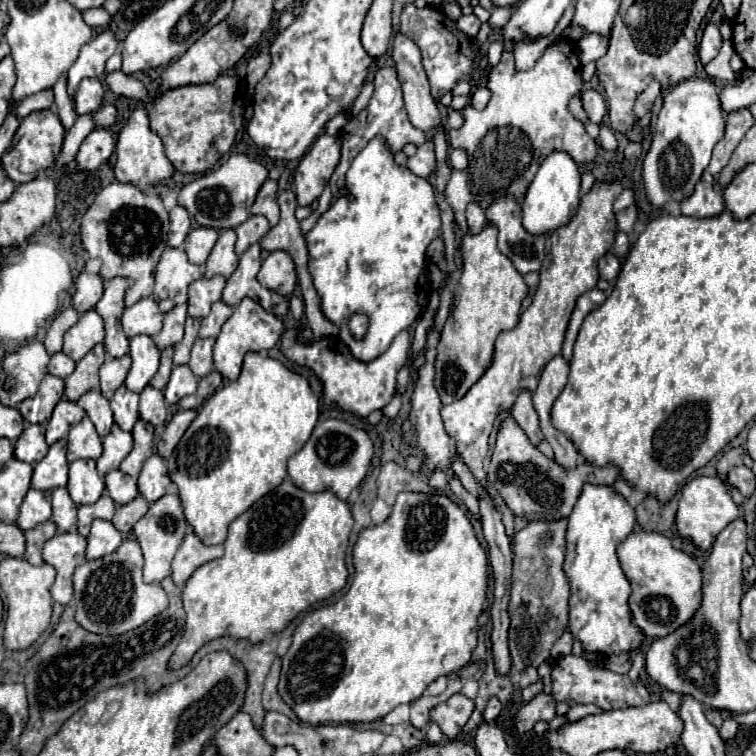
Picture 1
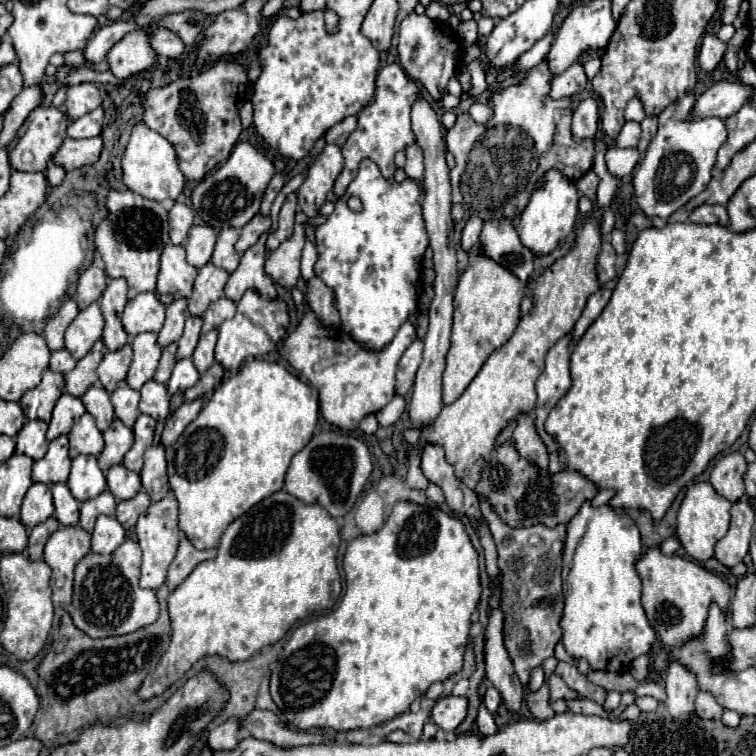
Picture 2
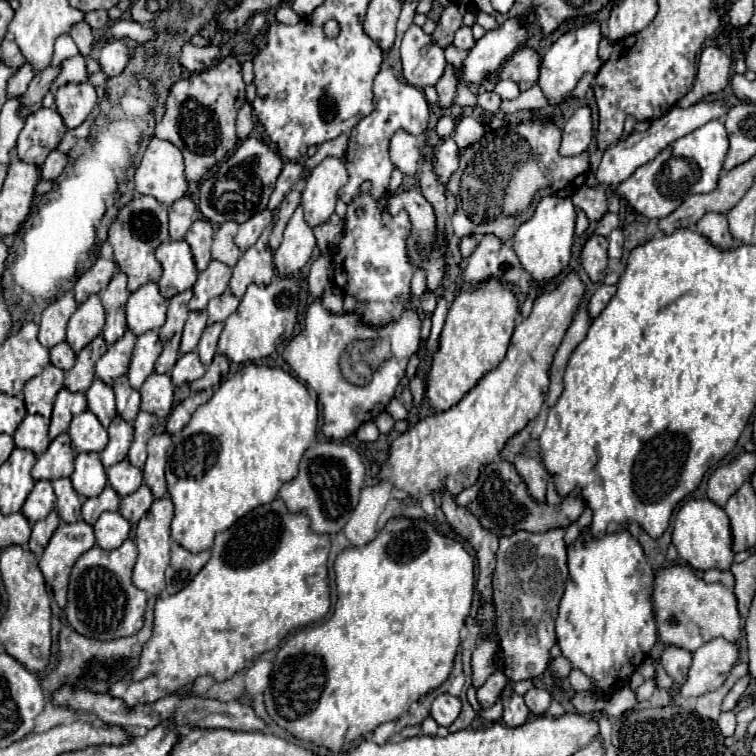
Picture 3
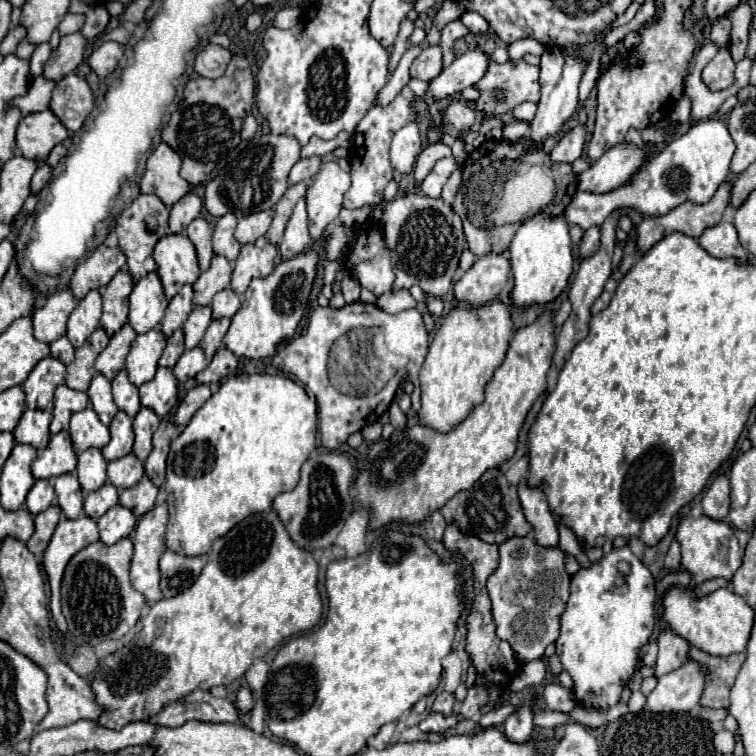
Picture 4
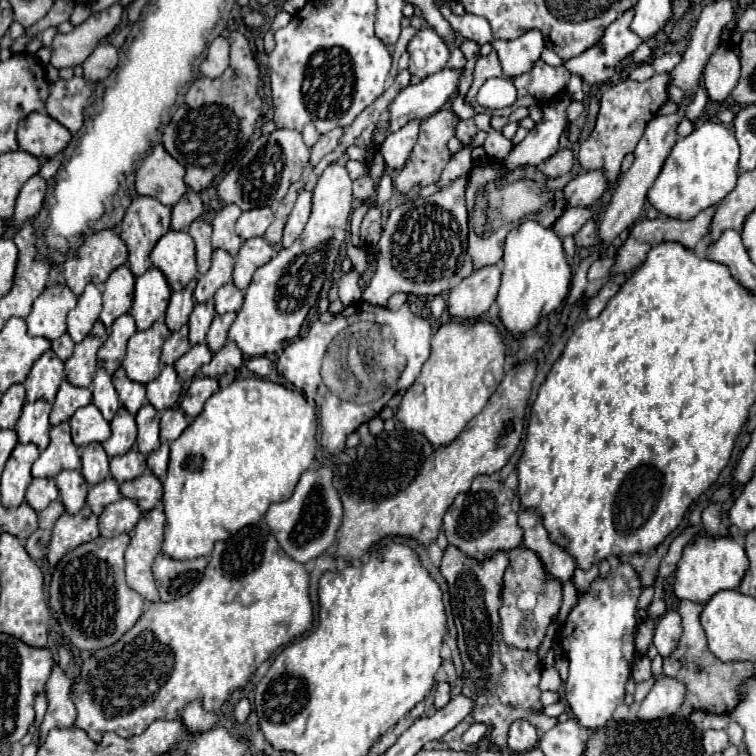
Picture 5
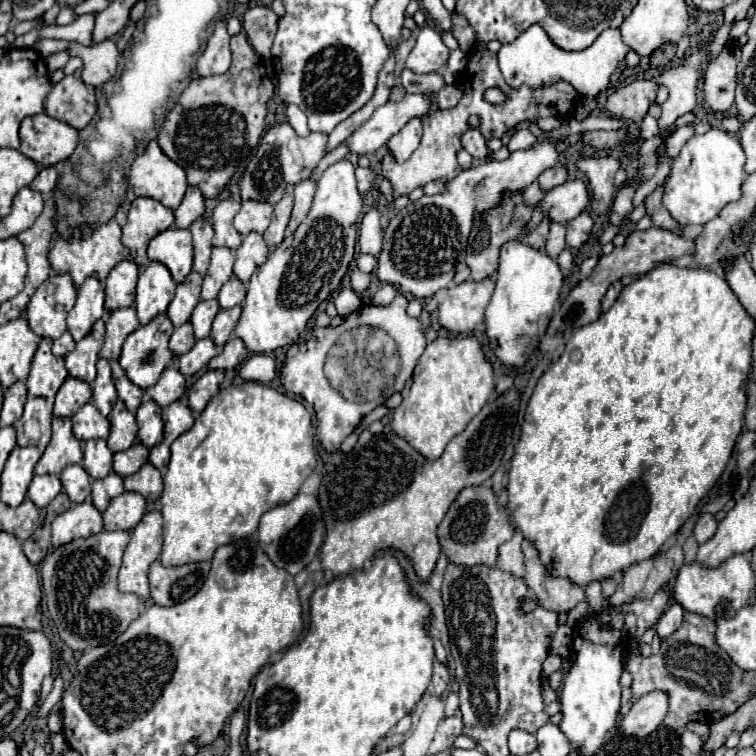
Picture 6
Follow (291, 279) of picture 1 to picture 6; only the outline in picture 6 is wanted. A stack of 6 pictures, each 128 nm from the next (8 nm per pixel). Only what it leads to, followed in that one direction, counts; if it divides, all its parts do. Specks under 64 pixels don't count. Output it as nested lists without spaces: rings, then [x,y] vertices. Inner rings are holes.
[[[304,180],[304,182],[296,184],[294,210],[292,210],[292,218],[288,224],[288,234],[292,234],[300,226],[300,222],[308,216],[310,206],[312,206],[312,198],[314,198],[314,190],[316,190],[316,182],[312,182],[312,180]]]

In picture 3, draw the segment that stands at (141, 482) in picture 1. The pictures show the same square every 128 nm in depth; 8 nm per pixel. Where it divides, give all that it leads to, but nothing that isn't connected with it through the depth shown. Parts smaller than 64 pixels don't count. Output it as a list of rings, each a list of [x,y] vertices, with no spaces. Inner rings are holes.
[[[166,432],[152,436],[148,442],[148,460],[144,464],[144,484],[152,490],[154,498],[162,498],[166,490],[164,466],[166,466],[166,450],[170,446],[170,436]]]

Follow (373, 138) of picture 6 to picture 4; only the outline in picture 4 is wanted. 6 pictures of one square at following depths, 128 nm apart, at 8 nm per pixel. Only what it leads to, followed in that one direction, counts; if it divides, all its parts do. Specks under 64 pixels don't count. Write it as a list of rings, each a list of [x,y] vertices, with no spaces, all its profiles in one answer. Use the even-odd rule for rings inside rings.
[[[480,46],[458,56],[452,62],[452,66],[444,68],[430,82],[430,94],[434,96],[434,102],[460,94],[464,88],[476,84],[486,74],[488,62],[490,62],[490,56]]]

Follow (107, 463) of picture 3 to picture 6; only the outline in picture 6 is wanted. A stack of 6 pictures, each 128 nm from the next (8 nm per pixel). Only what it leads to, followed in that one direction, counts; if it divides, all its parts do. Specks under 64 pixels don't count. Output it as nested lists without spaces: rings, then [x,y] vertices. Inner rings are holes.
[[[118,400],[116,406],[112,408],[108,420],[110,420],[110,436],[106,440],[108,448],[112,452],[128,450],[134,444],[136,434],[138,434],[138,426],[136,426],[134,414],[126,410],[122,400]]]

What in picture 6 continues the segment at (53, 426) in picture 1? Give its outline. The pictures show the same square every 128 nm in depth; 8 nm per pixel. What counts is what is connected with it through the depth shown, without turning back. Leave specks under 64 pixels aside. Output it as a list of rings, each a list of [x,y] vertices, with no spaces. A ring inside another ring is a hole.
[[[68,376],[60,386],[54,402],[54,416],[72,418],[76,410],[92,398],[92,388],[88,382]]]

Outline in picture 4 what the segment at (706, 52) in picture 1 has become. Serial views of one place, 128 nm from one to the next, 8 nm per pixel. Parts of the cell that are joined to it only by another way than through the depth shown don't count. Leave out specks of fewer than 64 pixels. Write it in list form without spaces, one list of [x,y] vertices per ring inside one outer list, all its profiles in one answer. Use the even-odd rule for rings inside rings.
[[[722,49],[702,70],[702,80],[704,84],[716,92],[732,86],[734,82],[734,60],[729,49]],[[684,94],[678,102],[676,102],[676,106],[674,106],[674,110],[670,113],[670,117],[676,123],[684,123],[689,121],[691,113],[691,99],[689,96]]]

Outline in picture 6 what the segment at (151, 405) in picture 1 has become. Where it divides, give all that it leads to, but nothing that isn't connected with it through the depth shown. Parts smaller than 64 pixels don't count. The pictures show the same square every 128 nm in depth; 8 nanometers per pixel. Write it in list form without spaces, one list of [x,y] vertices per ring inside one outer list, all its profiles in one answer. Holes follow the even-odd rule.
[[[168,366],[160,380],[146,390],[146,394],[158,404],[158,406],[168,406],[172,402],[176,402],[182,394],[186,392],[186,380],[184,376],[178,372],[176,366]]]

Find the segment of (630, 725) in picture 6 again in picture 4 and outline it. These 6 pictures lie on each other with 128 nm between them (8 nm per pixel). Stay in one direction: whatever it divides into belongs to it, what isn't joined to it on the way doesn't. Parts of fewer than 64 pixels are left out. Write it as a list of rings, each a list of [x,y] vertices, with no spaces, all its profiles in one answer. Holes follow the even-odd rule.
[[[688,660],[678,670],[660,676],[656,688],[646,698],[648,708],[652,712],[688,712],[693,717],[698,716],[706,674],[708,666]]]

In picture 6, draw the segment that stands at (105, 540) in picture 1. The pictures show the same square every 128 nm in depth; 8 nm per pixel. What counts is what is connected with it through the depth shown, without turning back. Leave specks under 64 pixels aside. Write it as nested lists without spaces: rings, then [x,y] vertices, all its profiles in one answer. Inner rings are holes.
[[[124,492],[110,502],[104,518],[104,530],[132,530],[146,512],[146,500],[138,492]]]

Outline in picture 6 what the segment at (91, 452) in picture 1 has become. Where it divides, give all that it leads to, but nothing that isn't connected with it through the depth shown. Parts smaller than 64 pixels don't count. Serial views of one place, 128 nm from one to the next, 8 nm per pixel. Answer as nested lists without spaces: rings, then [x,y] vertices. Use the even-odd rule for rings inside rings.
[[[92,402],[84,404],[74,416],[72,416],[72,430],[78,440],[92,440],[92,438],[108,438],[110,434],[110,422],[106,416],[102,416]]]

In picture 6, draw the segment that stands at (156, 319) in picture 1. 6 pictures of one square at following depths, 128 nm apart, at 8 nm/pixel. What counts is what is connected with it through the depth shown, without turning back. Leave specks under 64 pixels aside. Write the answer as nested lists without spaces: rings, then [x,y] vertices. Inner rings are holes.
[[[152,262],[138,278],[138,290],[136,290],[136,314],[140,324],[148,324],[154,316],[164,314],[170,300],[174,298],[176,282],[172,280],[172,274],[168,268],[160,262]]]

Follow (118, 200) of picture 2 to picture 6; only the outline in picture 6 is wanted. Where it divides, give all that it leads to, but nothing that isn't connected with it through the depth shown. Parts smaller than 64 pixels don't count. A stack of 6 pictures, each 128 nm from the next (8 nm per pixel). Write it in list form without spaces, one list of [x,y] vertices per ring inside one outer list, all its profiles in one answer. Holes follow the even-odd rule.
[[[136,198],[128,212],[128,222],[122,226],[122,244],[130,250],[132,260],[146,268],[150,258],[146,256],[152,236],[168,230],[174,224],[174,212],[152,198]]]

